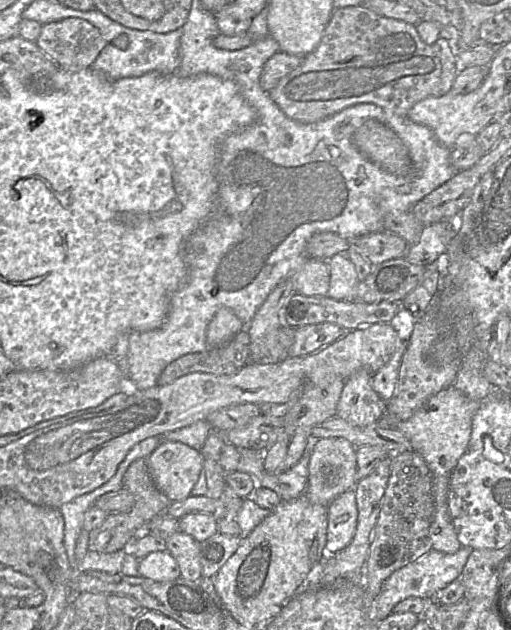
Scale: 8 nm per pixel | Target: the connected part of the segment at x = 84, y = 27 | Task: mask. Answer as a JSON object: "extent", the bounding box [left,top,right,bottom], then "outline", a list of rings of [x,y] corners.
{"extent":[36,18,105,72],"outline":[[[65,18],[42,25],[36,44],[50,59],[58,64],[60,69],[76,72],[90,68],[104,48],[105,41],[100,31],[88,21],[80,18]]]}

